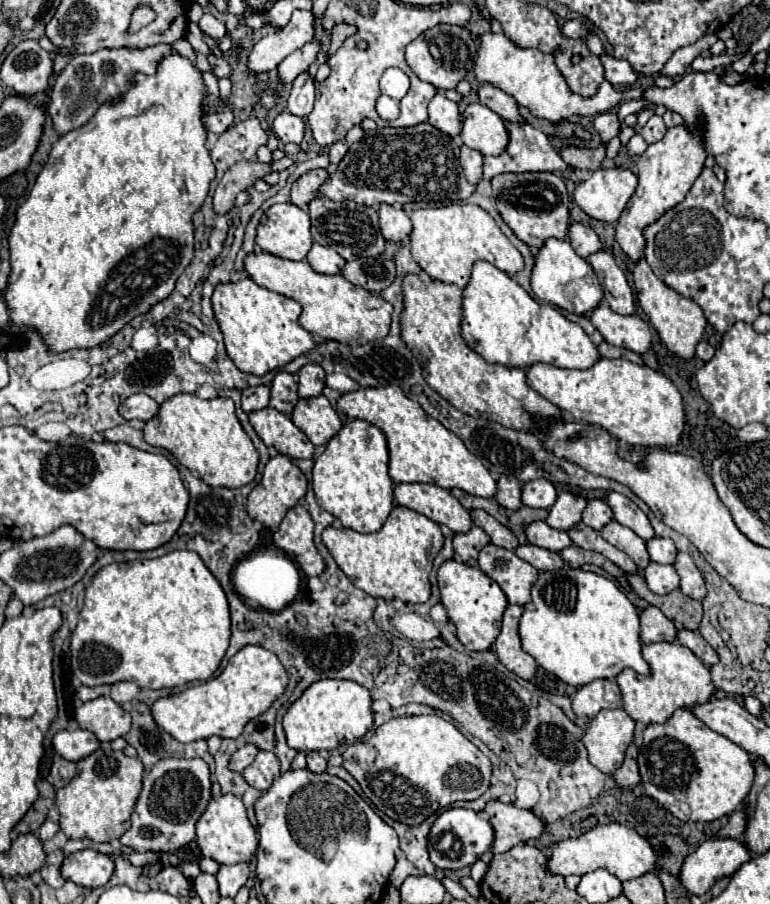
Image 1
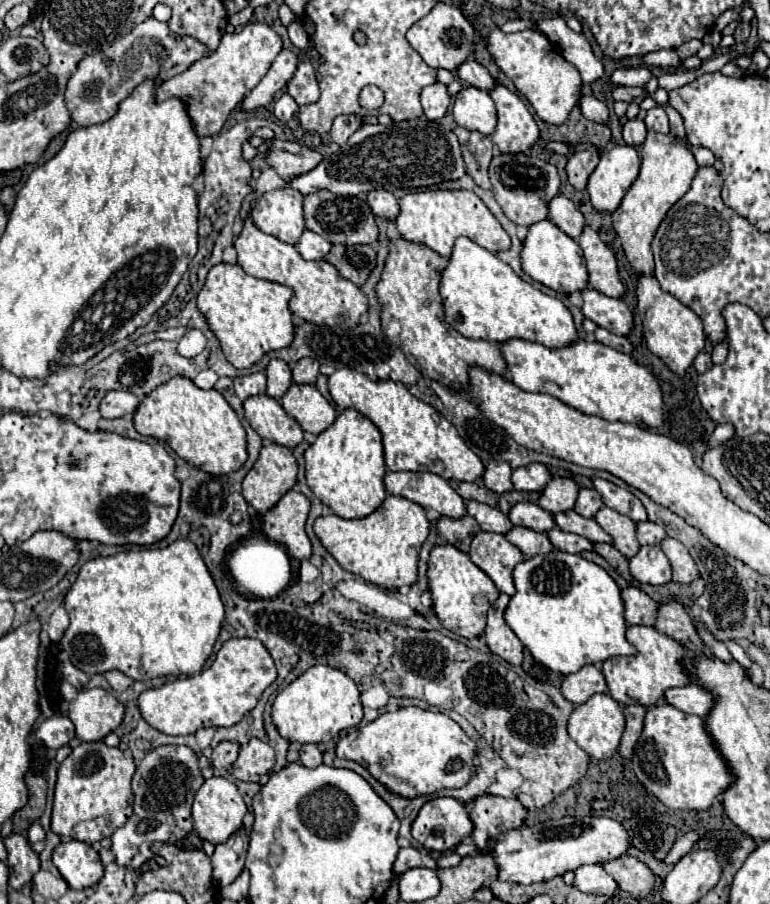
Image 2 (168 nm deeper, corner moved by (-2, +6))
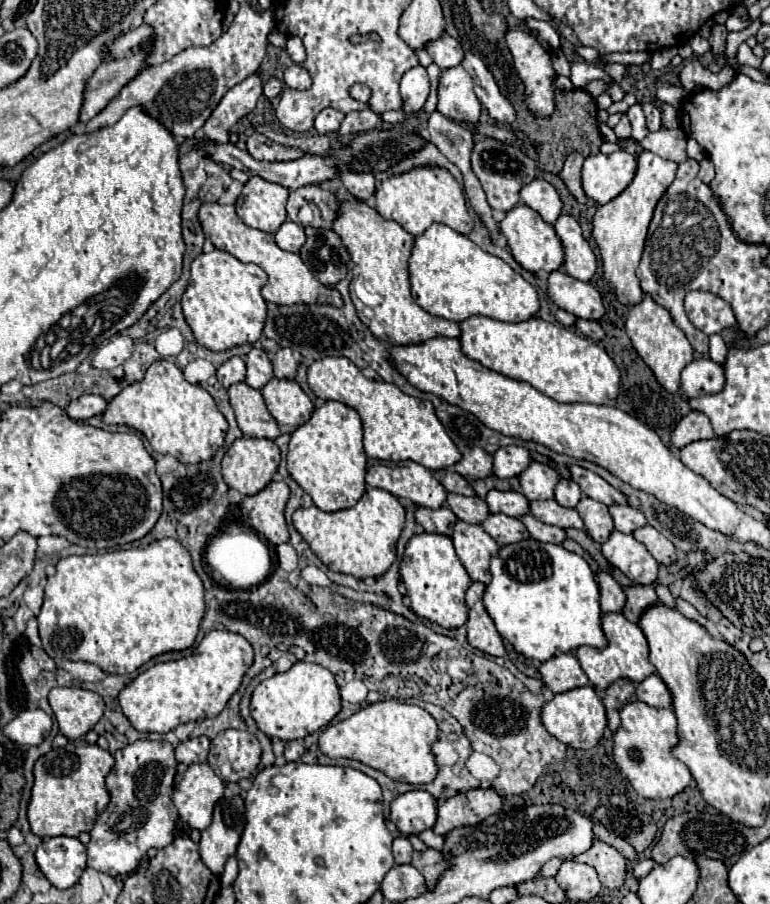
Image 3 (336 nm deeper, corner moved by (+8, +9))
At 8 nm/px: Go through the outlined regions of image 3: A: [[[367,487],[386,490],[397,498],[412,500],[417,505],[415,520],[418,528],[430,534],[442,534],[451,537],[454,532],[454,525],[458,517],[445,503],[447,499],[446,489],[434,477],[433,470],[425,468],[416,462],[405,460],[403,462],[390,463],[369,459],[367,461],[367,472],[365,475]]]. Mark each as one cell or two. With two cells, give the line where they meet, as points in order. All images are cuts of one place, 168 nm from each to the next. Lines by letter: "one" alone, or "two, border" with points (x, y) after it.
A: two, border (445, 505), (436, 508), (417, 507)

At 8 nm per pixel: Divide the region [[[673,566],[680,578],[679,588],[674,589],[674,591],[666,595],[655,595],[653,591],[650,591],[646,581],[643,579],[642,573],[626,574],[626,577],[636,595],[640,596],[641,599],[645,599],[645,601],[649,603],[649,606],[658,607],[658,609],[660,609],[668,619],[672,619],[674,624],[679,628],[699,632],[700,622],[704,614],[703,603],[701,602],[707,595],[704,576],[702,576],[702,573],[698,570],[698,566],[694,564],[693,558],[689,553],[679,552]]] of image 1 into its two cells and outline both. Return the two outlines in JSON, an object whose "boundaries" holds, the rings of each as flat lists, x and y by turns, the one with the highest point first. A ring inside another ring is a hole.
{"boundaries":[[[679,552,673,565,678,572,680,583,679,589,683,595,688,595,691,599,701,601,707,595,704,576,698,566,694,564,692,556,689,553]],[[642,573,626,574,626,577,636,595,645,599,649,606,658,607,679,628,699,632,700,622,704,614,701,601,683,595,679,588,666,595,655,595,647,586]]]}

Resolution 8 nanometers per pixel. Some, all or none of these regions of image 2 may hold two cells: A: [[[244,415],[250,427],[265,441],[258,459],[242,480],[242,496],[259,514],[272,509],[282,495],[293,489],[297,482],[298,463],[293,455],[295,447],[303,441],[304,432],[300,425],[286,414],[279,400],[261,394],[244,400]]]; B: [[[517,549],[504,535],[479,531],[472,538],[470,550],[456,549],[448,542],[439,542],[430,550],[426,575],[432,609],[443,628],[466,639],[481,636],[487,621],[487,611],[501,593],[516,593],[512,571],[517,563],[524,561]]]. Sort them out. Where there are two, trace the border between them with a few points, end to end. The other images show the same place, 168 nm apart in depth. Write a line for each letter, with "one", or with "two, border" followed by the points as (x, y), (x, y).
A: two, border (265, 442), (276, 442), (287, 446), (291, 450)
B: two, border (467, 552), (469, 558), (501, 591)

